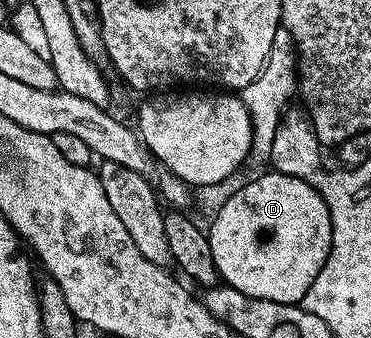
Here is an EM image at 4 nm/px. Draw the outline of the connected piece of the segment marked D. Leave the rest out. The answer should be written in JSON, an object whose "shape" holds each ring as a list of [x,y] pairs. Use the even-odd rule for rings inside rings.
{"shape":[[[268,170],[268,175],[251,179],[239,187],[219,207],[215,220],[209,226],[207,240],[213,249],[213,261],[219,278],[226,286],[248,294],[251,298],[268,301],[302,304],[309,285],[317,281],[317,273],[325,265],[331,252],[331,218],[329,209],[316,187],[310,187],[304,179],[294,179],[279,171]]]}

